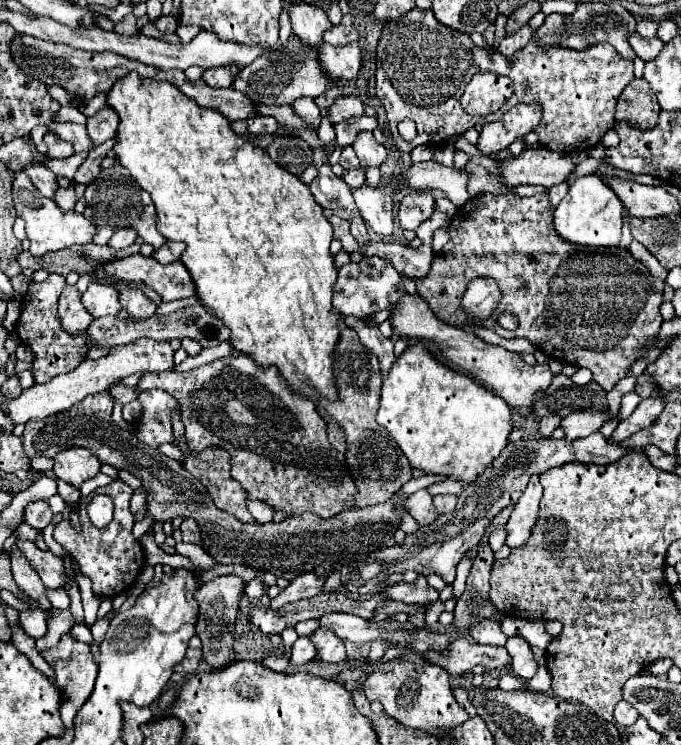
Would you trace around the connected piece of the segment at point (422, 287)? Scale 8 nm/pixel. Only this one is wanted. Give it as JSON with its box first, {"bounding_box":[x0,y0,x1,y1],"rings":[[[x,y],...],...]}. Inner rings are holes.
{"bounding_box":[416,194,664,392],"rings":[[[480,194],[470,198],[464,206],[460,206],[450,222],[450,238],[454,242],[454,250],[448,254],[436,254],[432,262],[432,270],[426,278],[416,280],[420,296],[432,304],[434,314],[446,324],[470,324],[470,316],[462,312],[462,292],[466,292],[466,284],[474,278],[486,276],[496,280],[502,300],[490,318],[480,322],[496,330],[504,338],[528,338],[538,350],[546,352],[546,356],[588,368],[592,372],[592,380],[602,386],[606,392],[612,386],[630,374],[630,366],[636,362],[638,352],[660,334],[660,304],[664,282],[650,276],[644,264],[636,262],[628,250],[622,248],[582,248],[576,244],[568,244],[558,238],[552,226],[552,204],[546,194],[538,194],[532,198],[518,194]],[[502,312],[512,312],[518,316],[520,326],[516,332],[504,332],[496,324],[496,316]]]}

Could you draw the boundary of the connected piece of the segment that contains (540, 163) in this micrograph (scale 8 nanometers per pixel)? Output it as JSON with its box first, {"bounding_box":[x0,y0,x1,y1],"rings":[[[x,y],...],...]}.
{"bounding_box":[500,148,576,188],"rings":[[[530,148],[520,158],[500,162],[500,168],[504,184],[540,184],[544,188],[552,188],[554,184],[566,182],[576,164],[572,162],[570,154],[548,148]]]}

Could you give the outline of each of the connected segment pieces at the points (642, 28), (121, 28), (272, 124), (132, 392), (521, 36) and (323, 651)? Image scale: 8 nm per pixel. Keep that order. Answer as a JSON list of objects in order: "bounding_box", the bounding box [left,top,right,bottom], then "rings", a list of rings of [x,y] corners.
[{"bounding_box":[636,18,658,38],"rings":[[[636,18],[638,26],[636,26],[636,32],[640,36],[646,36],[646,38],[656,38],[656,30],[658,30],[658,22],[652,20],[652,18]]]},{"bounding_box":[114,14,136,34],"rings":[[[128,14],[124,20],[120,20],[118,24],[114,24],[114,30],[118,34],[136,34],[136,16],[134,14]]]},{"bounding_box":[246,116,278,134],"rings":[[[250,116],[246,124],[248,124],[250,134],[274,134],[278,128],[278,122],[270,116]]]},{"bounding_box":[110,384,138,404],"rings":[[[116,384],[116,386],[110,386],[110,392],[114,396],[114,400],[126,404],[126,402],[132,402],[138,398],[138,388],[128,388],[124,384]]]},{"bounding_box":[498,26,534,56],"rings":[[[522,26],[518,32],[514,32],[514,34],[506,34],[506,36],[500,40],[500,44],[498,44],[498,52],[504,54],[504,56],[512,56],[512,54],[518,52],[520,48],[524,48],[524,46],[530,42],[532,36],[534,36],[534,28],[530,28],[530,26]]]},{"bounding_box":[310,628,348,664],"rings":[[[318,628],[310,640],[314,642],[316,650],[318,650],[318,656],[324,660],[324,662],[332,662],[332,664],[338,664],[338,662],[344,662],[348,660],[348,654],[346,654],[346,648],[344,648],[344,642],[334,636],[334,632],[330,632],[330,628]]]}]

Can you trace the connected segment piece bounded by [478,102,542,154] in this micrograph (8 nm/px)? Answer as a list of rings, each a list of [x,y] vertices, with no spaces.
[[[538,102],[534,104],[518,104],[508,110],[500,120],[484,124],[480,132],[478,150],[484,154],[494,154],[498,150],[508,148],[514,140],[532,132],[542,118],[542,108]]]

